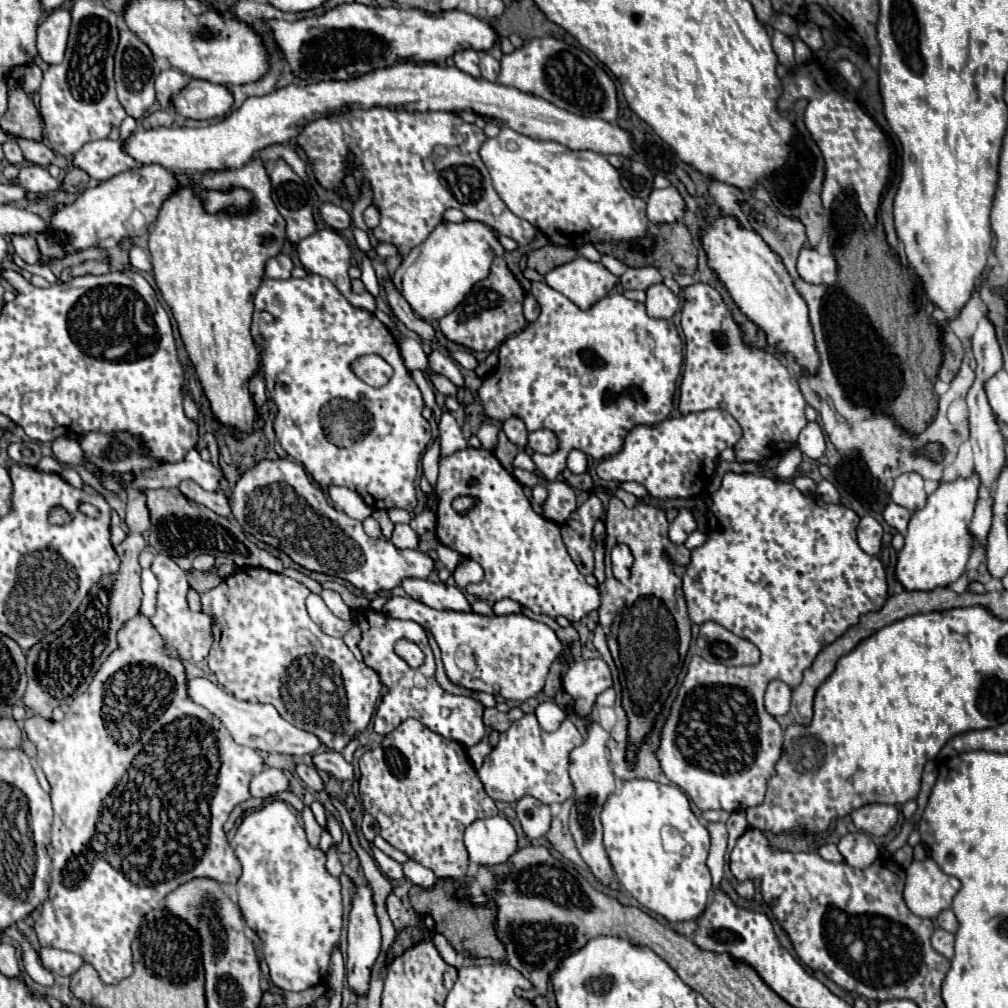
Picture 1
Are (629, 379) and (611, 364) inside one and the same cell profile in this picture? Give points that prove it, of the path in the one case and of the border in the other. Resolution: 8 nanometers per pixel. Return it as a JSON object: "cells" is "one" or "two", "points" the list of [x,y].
{"cells":"one","points":[[620,371]]}

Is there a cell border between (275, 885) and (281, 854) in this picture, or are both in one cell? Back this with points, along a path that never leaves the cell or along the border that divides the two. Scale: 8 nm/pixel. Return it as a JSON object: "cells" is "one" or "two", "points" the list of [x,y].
{"cells":"one","points":[[270,864]]}

